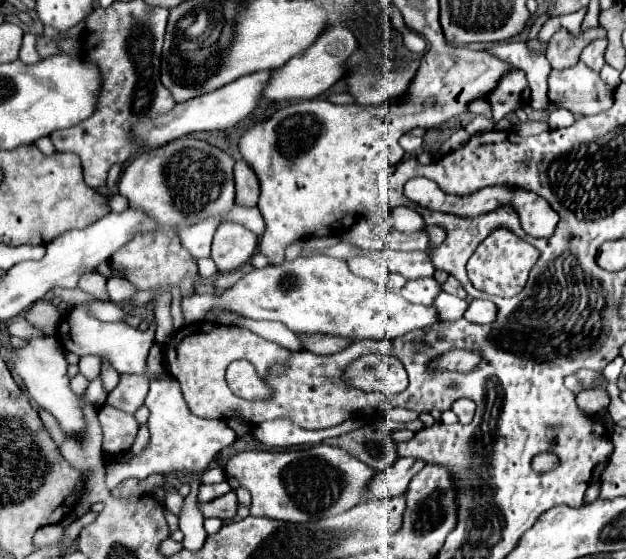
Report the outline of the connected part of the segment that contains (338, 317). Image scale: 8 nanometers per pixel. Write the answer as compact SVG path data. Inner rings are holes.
M319 254L253 270L219 296L193 294L191 298L183 298L181 310L185 322L199 322L207 310L223 306L251 320L281 322L295 334L327 334L347 340L389 340L437 322L437 308L411 304L399 294L375 288L373 280L355 276L345 260Z

